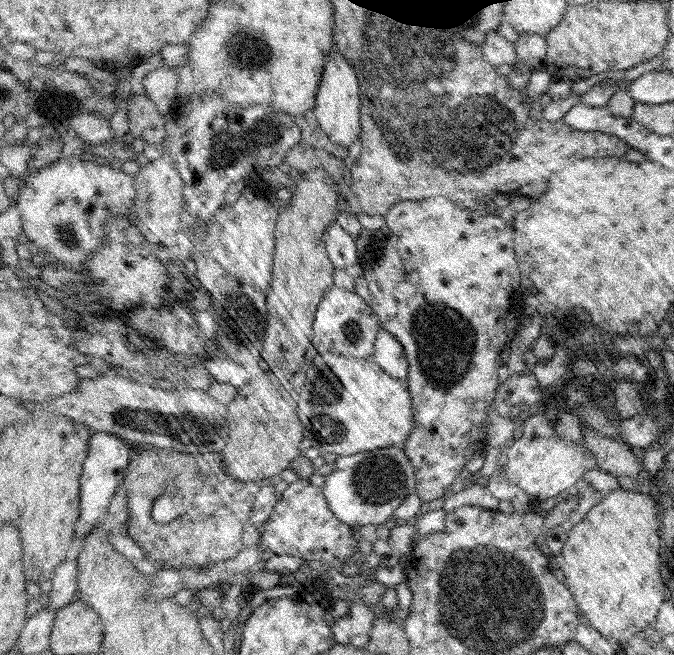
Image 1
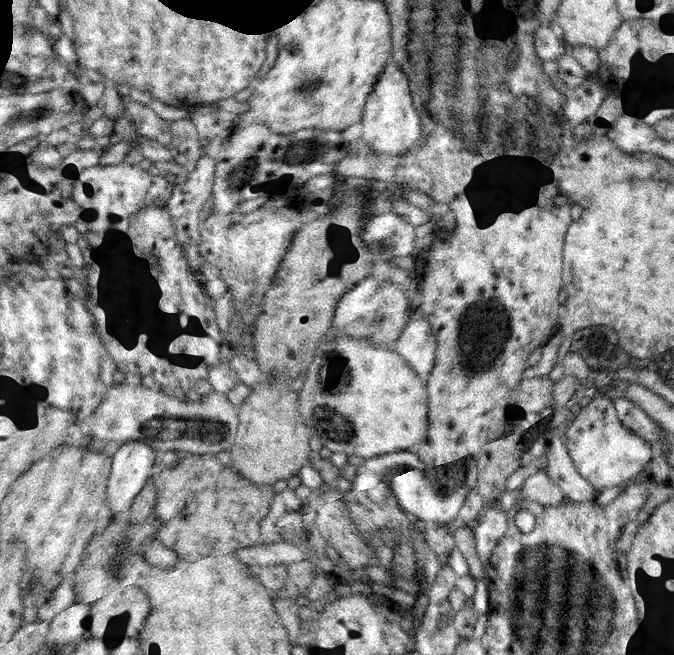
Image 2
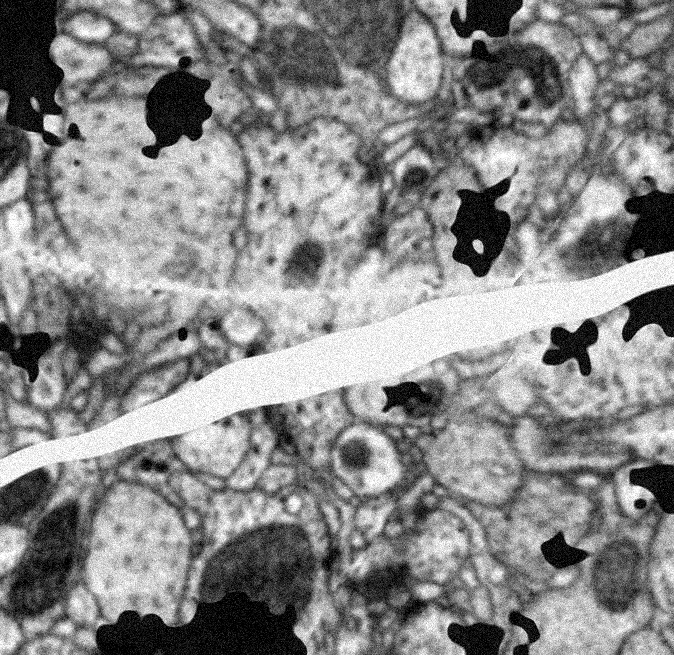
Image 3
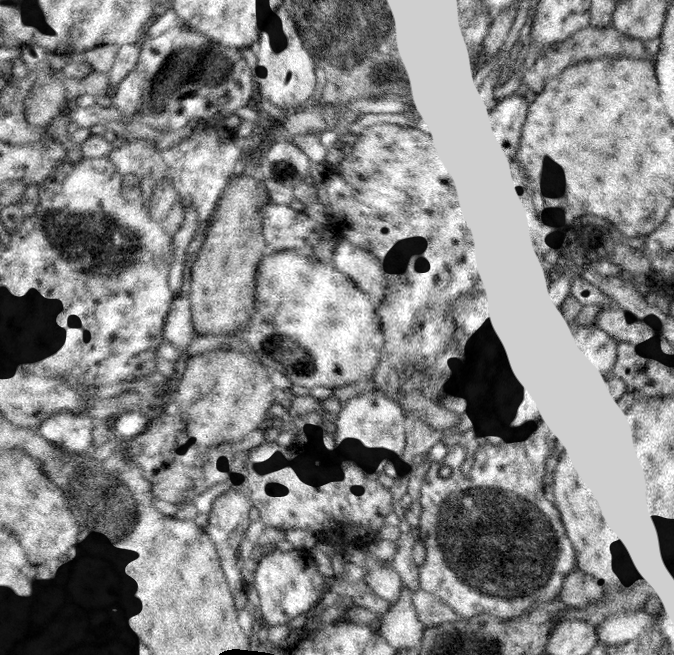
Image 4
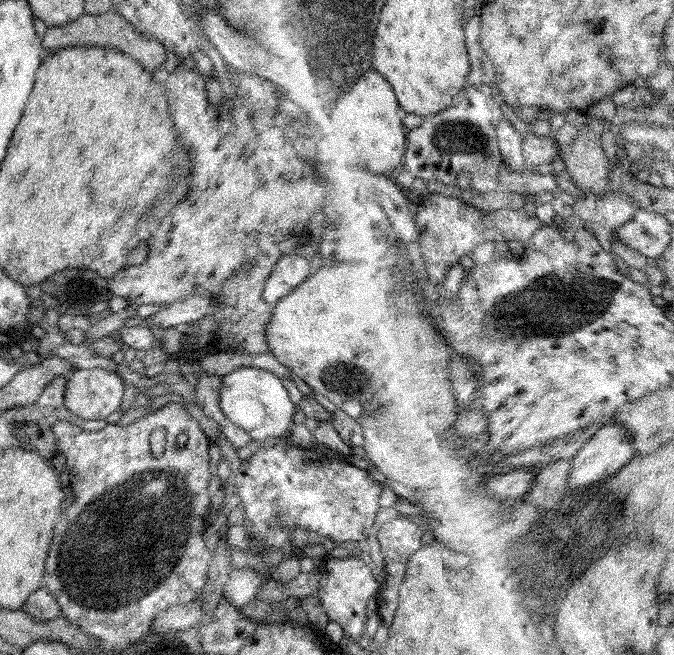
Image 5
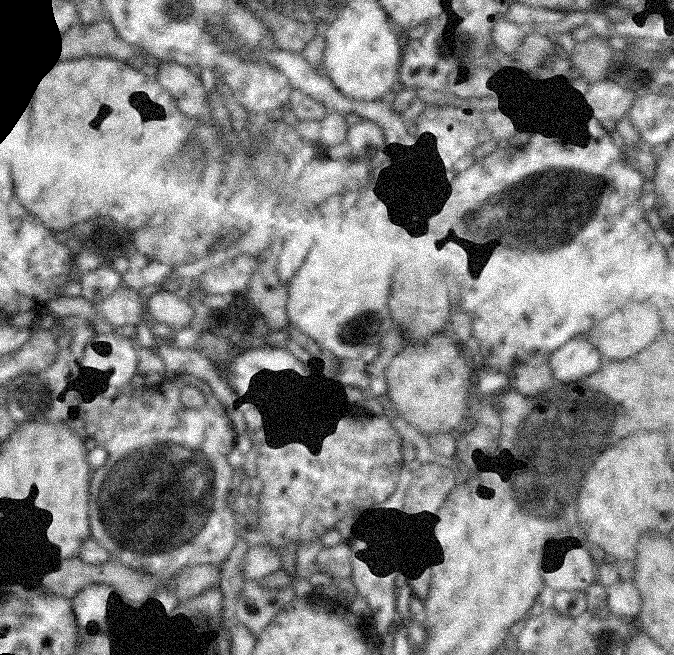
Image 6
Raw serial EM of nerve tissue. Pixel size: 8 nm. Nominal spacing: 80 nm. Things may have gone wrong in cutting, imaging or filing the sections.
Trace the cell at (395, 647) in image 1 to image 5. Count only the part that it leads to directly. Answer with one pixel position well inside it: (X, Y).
(184, 616)

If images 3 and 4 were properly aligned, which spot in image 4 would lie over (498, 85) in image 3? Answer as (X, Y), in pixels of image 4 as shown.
(205, 87)

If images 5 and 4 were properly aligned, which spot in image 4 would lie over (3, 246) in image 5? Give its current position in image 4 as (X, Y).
(660, 199)

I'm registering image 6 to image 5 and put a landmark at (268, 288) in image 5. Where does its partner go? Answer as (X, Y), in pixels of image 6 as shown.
(280, 260)

